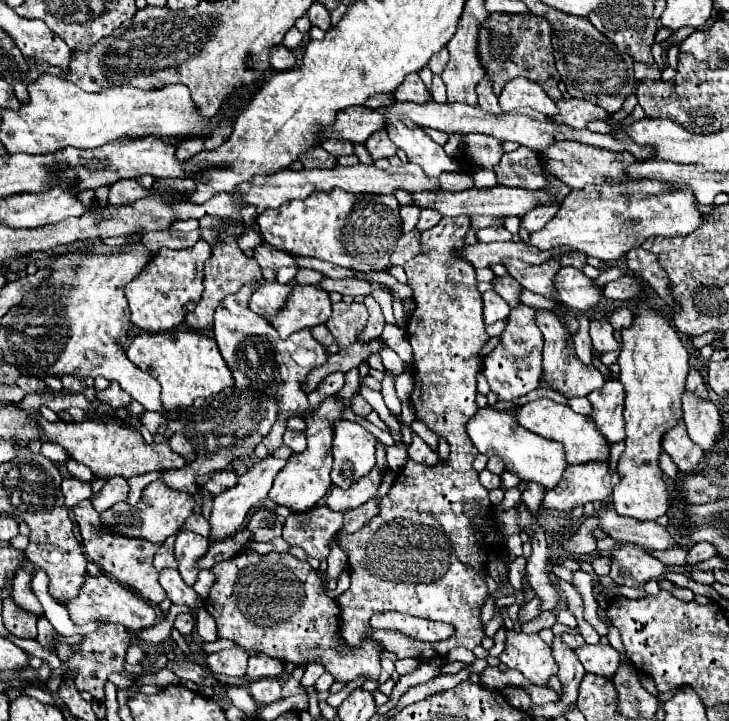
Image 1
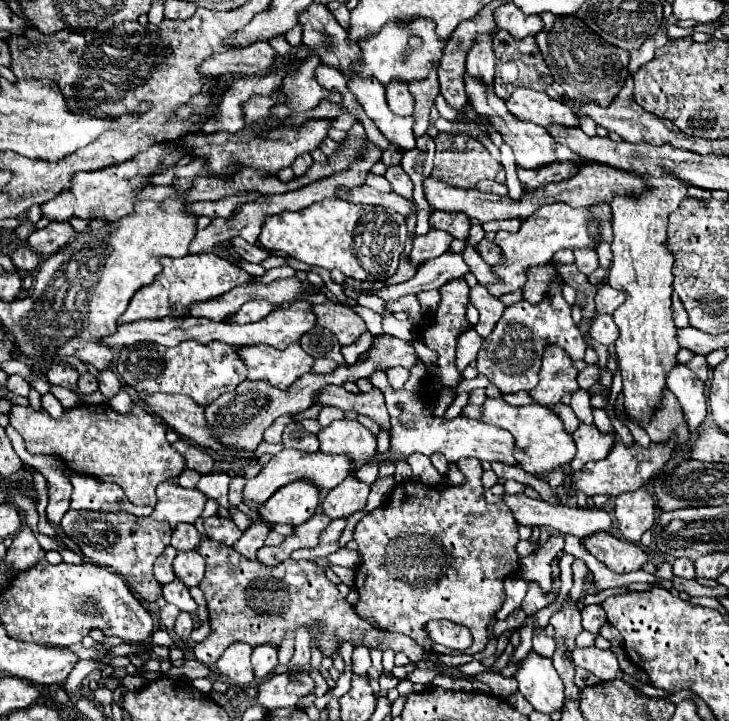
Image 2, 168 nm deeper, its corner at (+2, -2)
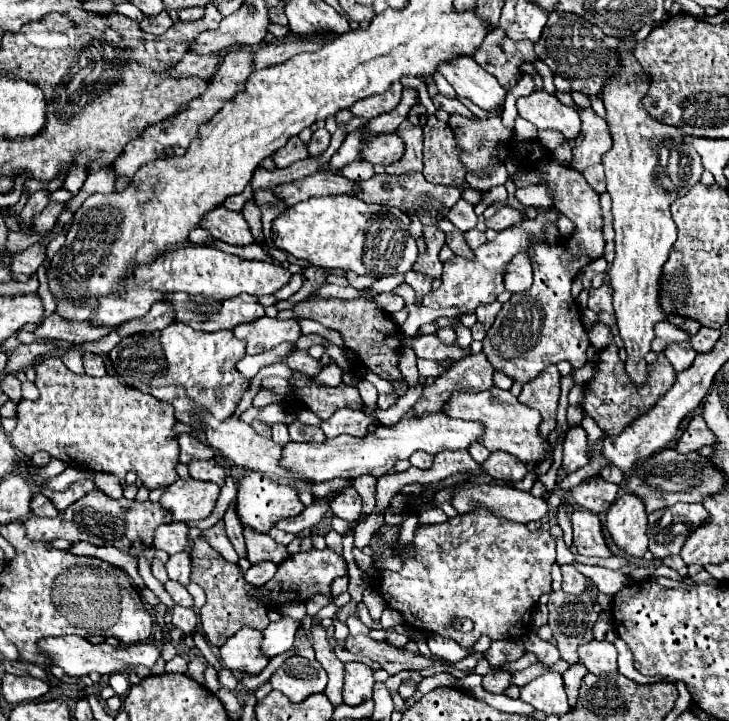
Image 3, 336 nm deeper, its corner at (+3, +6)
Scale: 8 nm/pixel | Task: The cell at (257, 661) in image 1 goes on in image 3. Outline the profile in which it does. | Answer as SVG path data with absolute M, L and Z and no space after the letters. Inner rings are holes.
M281 616L281 620L271 622L263 630L263 642L261 642L263 654L273 658L273 656L279 656L279 654L285 654L287 650L291 650L293 638L295 638L295 632L299 626L301 626L301 622L297 622L289 616Z

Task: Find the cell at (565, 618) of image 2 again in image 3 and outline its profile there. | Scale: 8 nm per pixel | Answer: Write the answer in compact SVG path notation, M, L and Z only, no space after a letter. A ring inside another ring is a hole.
M561 566L561 574L563 574L563 590L567 594L581 594L587 586L587 578L575 570L575 566Z

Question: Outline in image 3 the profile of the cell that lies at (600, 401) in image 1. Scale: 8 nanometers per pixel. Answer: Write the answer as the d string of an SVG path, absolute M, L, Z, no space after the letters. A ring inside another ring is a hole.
M581 426L569 428L569 432L565 436L565 442L563 442L563 464L561 464L561 470L565 474L575 472L589 462L587 456L585 456L585 448L587 448L585 430Z

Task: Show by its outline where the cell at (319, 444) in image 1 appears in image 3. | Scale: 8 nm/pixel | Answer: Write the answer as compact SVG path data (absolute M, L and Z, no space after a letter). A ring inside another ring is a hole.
M249 472L249 474L241 476L235 512L237 512L243 528L253 528L255 532L267 534L279 520L289 518L289 516L297 516L297 514L301 514L301 510L305 510L305 506L301 504L295 488L291 488L287 484L277 484L257 472Z

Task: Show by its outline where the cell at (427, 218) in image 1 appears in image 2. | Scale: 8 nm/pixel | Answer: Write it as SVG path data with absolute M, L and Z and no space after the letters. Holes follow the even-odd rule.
M434 210L430 214L430 226L438 228L438 230L446 230L458 240L466 240L468 238L468 230L470 230L470 220L466 218L466 214Z

